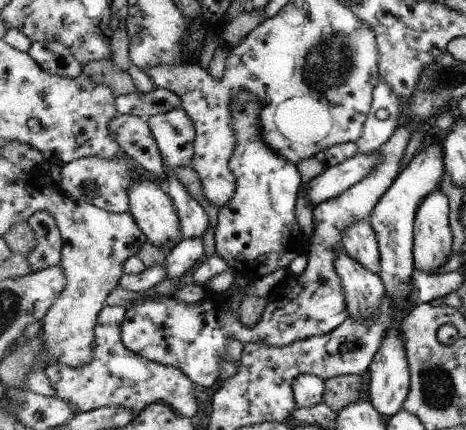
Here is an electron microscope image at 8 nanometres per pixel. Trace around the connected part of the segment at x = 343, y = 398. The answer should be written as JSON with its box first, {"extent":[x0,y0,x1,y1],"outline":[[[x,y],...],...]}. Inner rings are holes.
{"extent":[324,374,362,414],"outline":[[[356,374],[336,376],[325,381],[324,405],[335,414],[357,402],[362,389],[362,377]]]}

